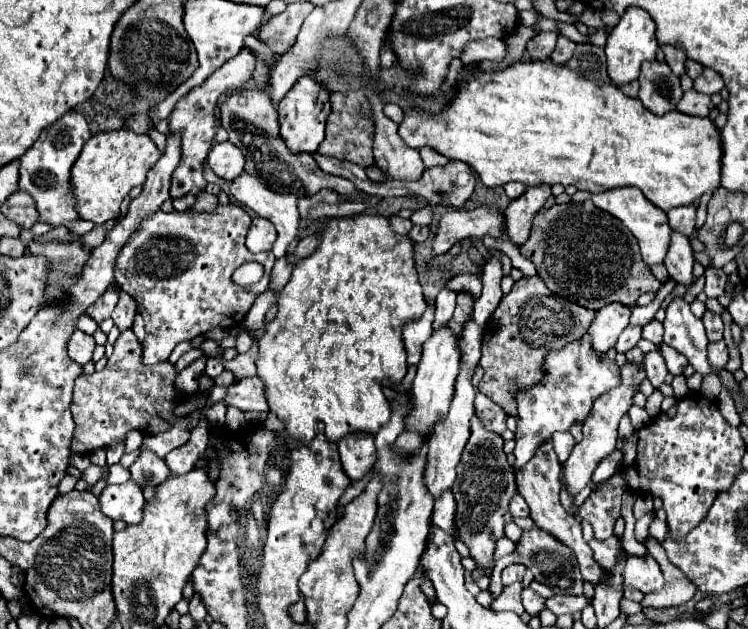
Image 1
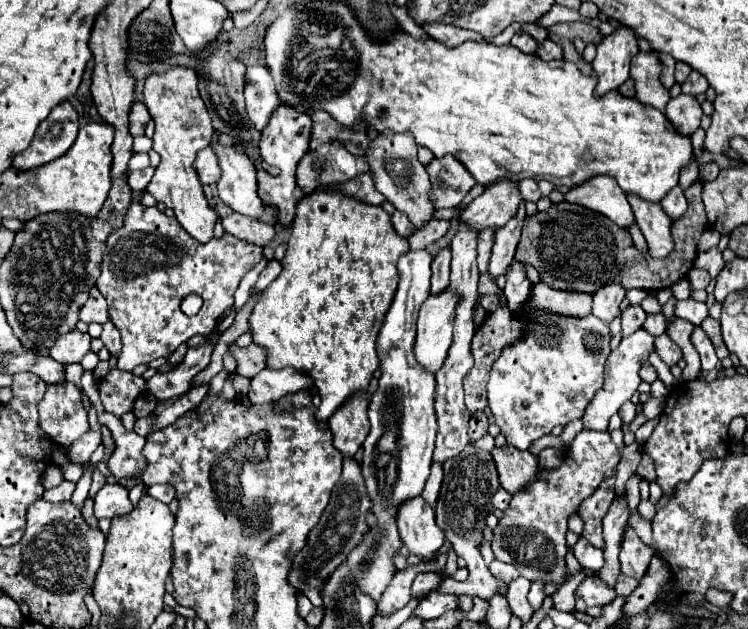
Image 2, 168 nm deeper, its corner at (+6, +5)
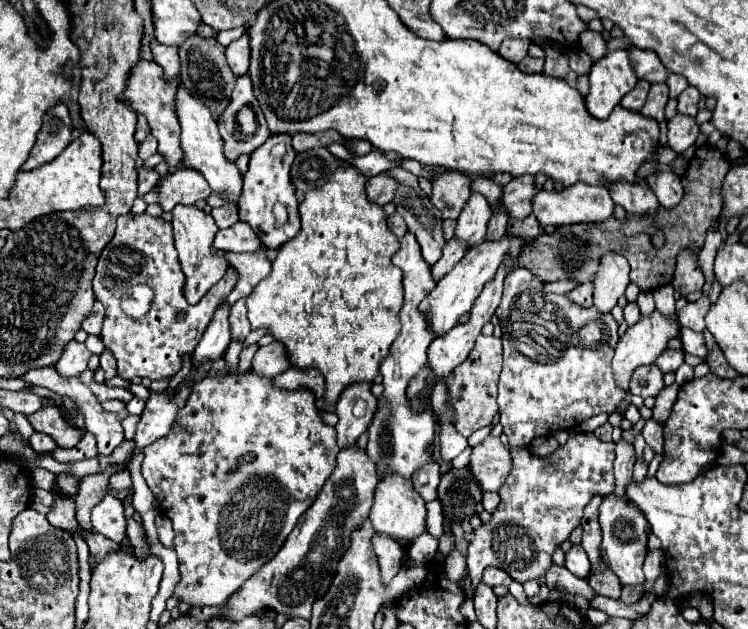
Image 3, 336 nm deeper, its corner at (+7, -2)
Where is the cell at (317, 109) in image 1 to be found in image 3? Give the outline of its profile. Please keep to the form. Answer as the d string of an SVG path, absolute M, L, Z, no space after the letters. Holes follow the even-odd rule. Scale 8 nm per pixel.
M271 135L257 151L251 155L249 169L243 177L243 195L239 199L239 217L241 221L249 223L251 229L261 237L261 241L269 249L279 249L283 243L293 239L299 233L299 213L297 213L297 199L293 191L293 183L289 179L289 171L295 159L295 151L291 145L291 135ZM279 201L287 207L289 219L283 227L275 227L273 217L273 203Z

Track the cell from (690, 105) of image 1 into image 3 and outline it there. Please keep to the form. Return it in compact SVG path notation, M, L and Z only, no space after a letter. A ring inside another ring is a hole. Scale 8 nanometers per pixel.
M677 113L673 119L669 119L669 147L675 149L677 153L683 153L687 147L695 145L699 135L699 125L695 121L695 117L687 117Z

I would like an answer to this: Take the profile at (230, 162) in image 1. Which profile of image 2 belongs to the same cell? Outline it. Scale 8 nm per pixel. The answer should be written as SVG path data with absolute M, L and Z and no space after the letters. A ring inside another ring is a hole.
M204 148L198 152L198 158L194 162L194 170L196 170L202 184L212 186L218 182L218 176L220 176L218 158L214 156L214 152L210 152L210 148Z

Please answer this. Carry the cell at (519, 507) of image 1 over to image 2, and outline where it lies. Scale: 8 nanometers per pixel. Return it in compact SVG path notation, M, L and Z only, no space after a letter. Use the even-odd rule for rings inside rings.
M500 488L500 490L492 496L492 506L498 508L498 510L506 510L508 504L510 504L510 500L512 500L512 494L506 492L504 488Z

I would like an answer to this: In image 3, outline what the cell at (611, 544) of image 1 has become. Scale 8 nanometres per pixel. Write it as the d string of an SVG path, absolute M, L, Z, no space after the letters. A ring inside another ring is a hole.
M573 545L569 551L567 551L567 555L565 555L565 567L573 573L573 575L577 575L577 577L589 577L589 573L591 573L591 563L589 563L589 559L587 559L587 555L585 555L585 549L581 547L581 545Z

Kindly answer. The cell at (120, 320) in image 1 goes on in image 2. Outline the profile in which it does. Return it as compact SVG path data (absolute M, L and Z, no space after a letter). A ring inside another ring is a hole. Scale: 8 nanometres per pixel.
M110 320L102 326L102 336L100 340L104 342L106 350L110 352L110 356L118 356L120 354L120 348L122 348L122 342L120 342L120 336L118 336L118 330L114 328L114 324L110 324Z

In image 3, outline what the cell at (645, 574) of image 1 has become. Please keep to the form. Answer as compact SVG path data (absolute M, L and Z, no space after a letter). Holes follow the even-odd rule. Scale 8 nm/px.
M615 495L603 497L603 503L599 507L599 523L603 531L603 541L601 541L601 553L609 561L611 569L617 573L621 585L639 585L645 581L641 565L647 553L647 533L649 533L649 523L643 519L641 513L633 511L629 503L617 499Z

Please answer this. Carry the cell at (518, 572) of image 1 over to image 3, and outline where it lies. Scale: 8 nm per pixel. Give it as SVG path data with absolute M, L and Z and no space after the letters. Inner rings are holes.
M487 567L485 573L483 573L483 579L485 579L485 583L489 583L491 587L495 587L495 585L505 585L505 587L509 587L511 581L513 581L513 579L509 579L509 575L507 575L505 571L501 571L499 567Z

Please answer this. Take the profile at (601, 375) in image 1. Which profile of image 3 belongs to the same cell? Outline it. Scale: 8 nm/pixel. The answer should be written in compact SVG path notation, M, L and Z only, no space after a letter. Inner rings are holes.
M515 267L505 277L505 289L497 315L503 325L503 371L499 377L499 419L509 447L529 447L535 437L573 429L599 413L613 413L625 391L617 387L611 371L611 359L619 341L617 323L611 313L601 315L595 307L579 307L563 295L543 293L543 283L531 271Z

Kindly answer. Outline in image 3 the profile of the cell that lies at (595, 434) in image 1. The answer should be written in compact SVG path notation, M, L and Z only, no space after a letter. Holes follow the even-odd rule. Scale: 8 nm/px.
M655 311L651 317L641 317L639 323L635 323L633 327L629 327L625 331L625 335L619 339L617 347L615 347L615 357L613 357L613 375L617 385L623 391L629 391L629 379L633 375L633 371L637 367L641 367L643 363L655 363L655 359L665 351L667 341L671 337L679 335L679 323L665 319L659 311Z

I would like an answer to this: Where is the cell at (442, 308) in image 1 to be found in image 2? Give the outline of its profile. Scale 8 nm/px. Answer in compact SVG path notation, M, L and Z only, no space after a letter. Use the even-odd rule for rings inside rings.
M442 248L432 260L432 294L442 292L450 282L450 248Z

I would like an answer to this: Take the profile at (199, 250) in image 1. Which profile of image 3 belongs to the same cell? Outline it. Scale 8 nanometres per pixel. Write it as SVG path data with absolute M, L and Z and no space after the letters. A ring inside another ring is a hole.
M119 215L117 217L117 233L105 251L101 251L97 273L93 279L95 297L105 307L105 321L101 339L105 347L117 359L117 373L123 379L133 377L149 377L163 379L171 377L181 369L183 353L193 353L199 339L203 337L207 325L211 323L217 307L227 299L239 279L237 269L227 267L219 285L213 285L211 291L197 303L185 303L185 277L181 271L181 263L177 259L177 249L173 245L173 227L161 217L143 215ZM135 285L149 285L155 291L151 309L141 319L129 317L121 309L123 289ZM183 309L187 313L185 321L177 321L177 311Z

